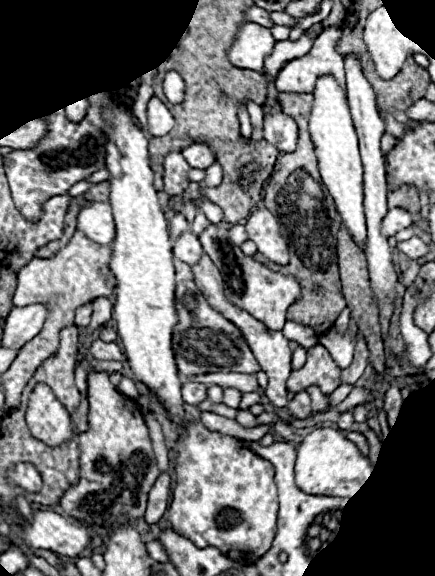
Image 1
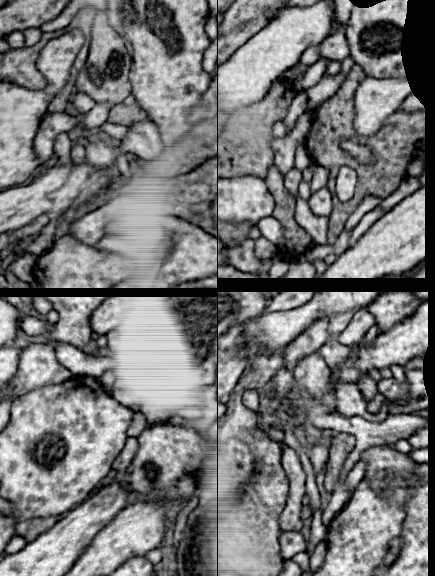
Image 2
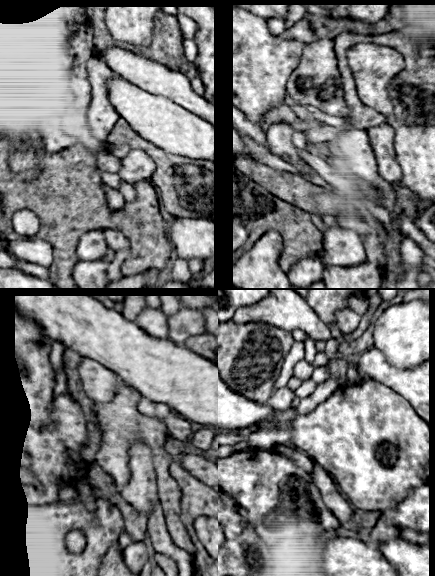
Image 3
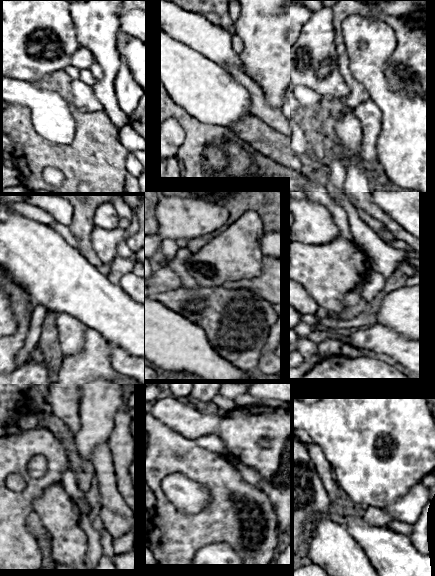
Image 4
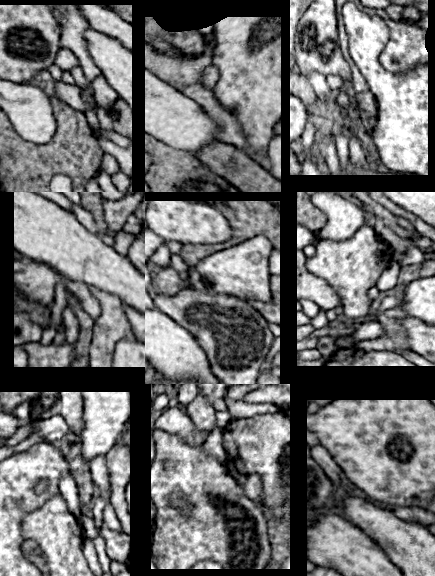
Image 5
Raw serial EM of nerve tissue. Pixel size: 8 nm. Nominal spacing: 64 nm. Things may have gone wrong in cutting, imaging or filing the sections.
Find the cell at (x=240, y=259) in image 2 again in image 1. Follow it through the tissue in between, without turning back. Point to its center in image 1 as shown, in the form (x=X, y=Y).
(x=187, y=248)

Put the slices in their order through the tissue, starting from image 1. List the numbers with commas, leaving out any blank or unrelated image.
1, 3, 4, 5, 2

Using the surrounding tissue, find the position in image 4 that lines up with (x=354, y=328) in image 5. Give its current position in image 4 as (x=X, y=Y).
(x=339, y=334)

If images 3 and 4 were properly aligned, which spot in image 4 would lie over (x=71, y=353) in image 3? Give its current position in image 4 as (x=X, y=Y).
(x=56, y=310)

